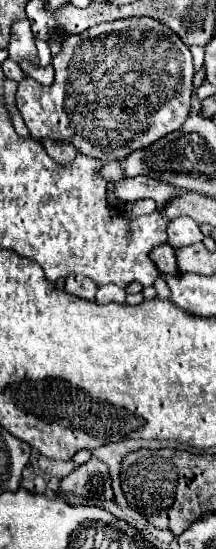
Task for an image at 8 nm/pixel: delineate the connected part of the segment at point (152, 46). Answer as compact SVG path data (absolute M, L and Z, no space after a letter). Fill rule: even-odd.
M120 19L116 23L90 27L78 35L66 35L52 65L56 69L56 79L50 87L24 77L16 91L18 111L22 113L30 137L40 143L42 139L68 141L82 155L110 163L122 161L130 153L150 147L188 119L194 77L192 55L180 37L176 37L174 31L168 31L162 23L156 23L156 19Z

